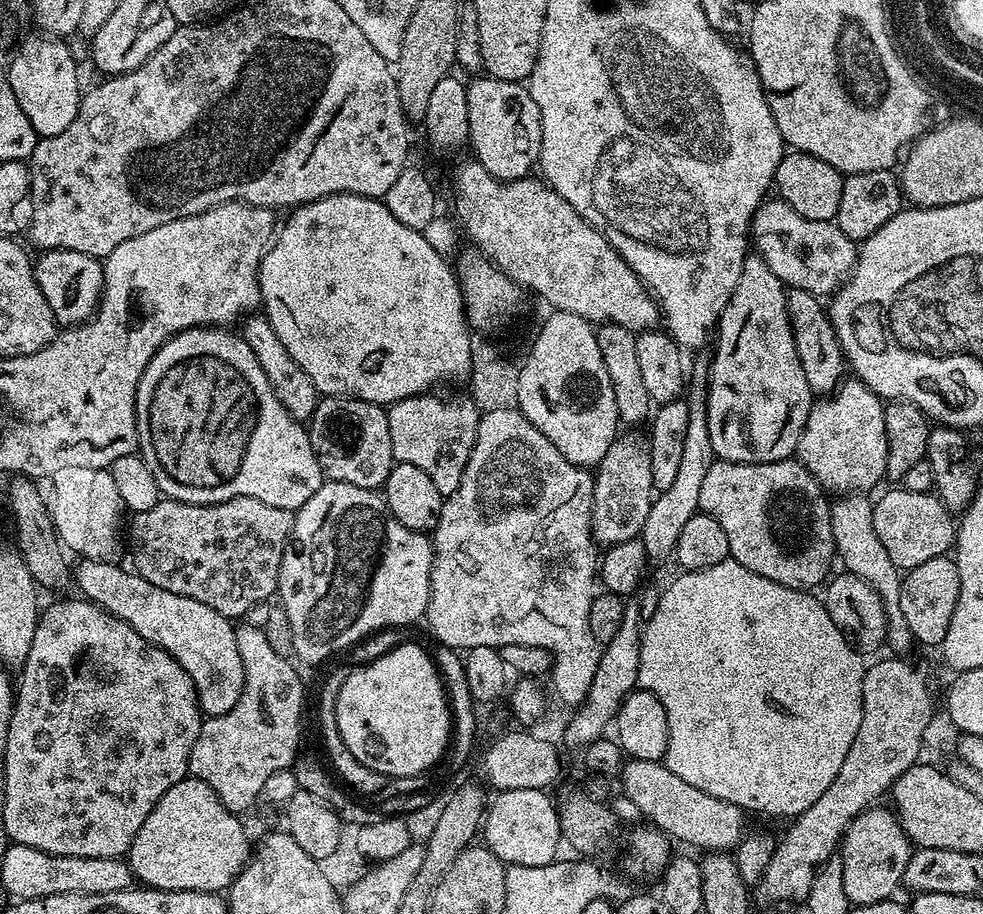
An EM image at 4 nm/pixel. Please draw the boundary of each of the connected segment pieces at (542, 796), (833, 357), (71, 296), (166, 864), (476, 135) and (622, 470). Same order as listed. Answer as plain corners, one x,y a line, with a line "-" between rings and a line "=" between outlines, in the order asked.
540,790
502,791
489,803
482,825
482,838
488,847
505,865
544,866
552,864
561,847
560,816
553,797
=
788,288
787,293
786,306
794,334
794,350
798,350
798,362
802,362
806,382
810,382
810,390
817,397
831,396
845,379
846,361
827,307
822,303
821,297
812,292
=
50,248
35,257
34,267
38,290
42,290
42,298
50,302
57,325
75,326
96,315
96,307
100,304
104,289
104,266
97,257
65,248
=
191,774
185,776
182,782
174,782
174,786
162,794
150,818
142,822
142,830
134,834
134,842
126,857
133,877
141,885
158,890
223,893
236,881
236,876
244,869
250,855
248,832
240,820
243,819
237,813
222,806
218,794
214,794
206,782
195,780
=
487,74
473,75
466,84
466,114
471,155
496,180
521,180
537,167
542,142
542,122
538,102
534,102
532,93
523,83
515,80
499,80
=
617,435
606,450
606,458
594,469
592,495
592,539
601,549
613,548
618,542
635,540
646,526
654,499
648,441
643,437

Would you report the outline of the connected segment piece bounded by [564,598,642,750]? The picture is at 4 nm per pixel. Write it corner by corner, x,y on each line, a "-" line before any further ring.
632,598
625,603
622,626
618,626
618,634
610,638
610,642
600,653
598,670
594,672
594,682
590,684
590,694
586,694
583,702
573,711
576,713
564,732
564,740
570,747
583,750
590,742
601,739
607,733
604,731
607,728
609,731
610,725
615,721
628,693
637,687
641,631
640,602
639,599

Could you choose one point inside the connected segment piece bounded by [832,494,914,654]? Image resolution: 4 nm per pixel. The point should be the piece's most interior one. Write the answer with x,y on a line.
857,544

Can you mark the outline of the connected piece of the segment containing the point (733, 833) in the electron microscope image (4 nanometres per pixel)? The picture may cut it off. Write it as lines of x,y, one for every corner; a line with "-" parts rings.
629,759
620,770
618,783
624,787
621,788
623,796
639,807
643,819
673,841
681,840
692,848
708,848
704,850
709,853
728,852
746,835
743,808
722,802
722,798
714,798
690,786
690,782
682,782
674,770
659,760

